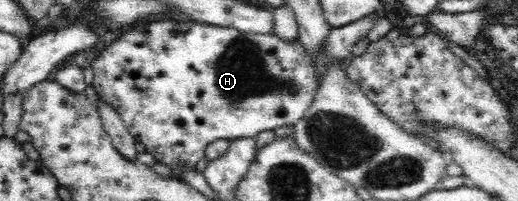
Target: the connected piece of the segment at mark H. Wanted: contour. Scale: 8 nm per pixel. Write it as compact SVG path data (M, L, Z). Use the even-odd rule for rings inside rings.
M161 20L140 25L140 29L126 32L118 41L108 45L102 55L92 63L95 79L91 84L96 94L107 104L113 105L120 117L124 121L128 132L136 143L142 143L145 152L150 153L155 159L155 163L160 163L170 169L171 178L181 180L186 171L194 171L196 163L204 155L204 149L216 139L238 139L241 137L255 137L262 131L275 130L282 126L294 126L312 108L312 103L316 99L320 88L319 73L317 65L310 55L300 45L300 42L286 41L276 34L258 35L256 33L242 33L232 27L220 27L216 25L206 25L192 21Z

